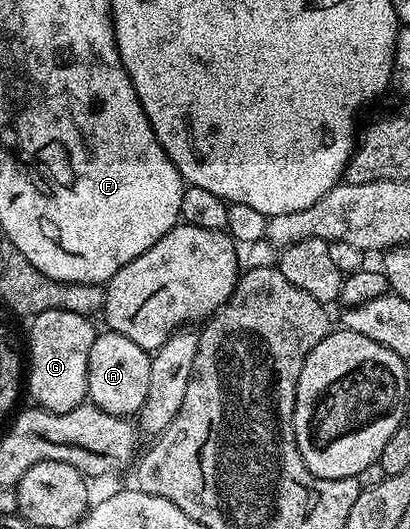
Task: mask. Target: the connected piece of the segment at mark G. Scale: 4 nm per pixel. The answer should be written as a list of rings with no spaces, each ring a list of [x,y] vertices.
[[[43,311],[39,316],[32,318],[29,329],[29,357],[27,353],[27,393],[34,397],[36,404],[53,413],[66,413],[79,407],[86,400],[89,388],[87,387],[87,359],[91,355],[91,343],[97,338],[98,330],[93,329],[94,322],[83,315],[75,315],[75,311]]]

